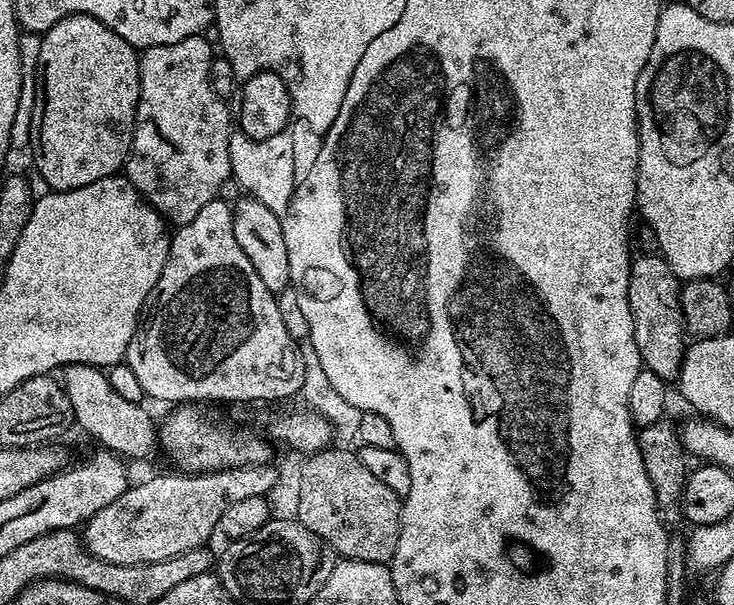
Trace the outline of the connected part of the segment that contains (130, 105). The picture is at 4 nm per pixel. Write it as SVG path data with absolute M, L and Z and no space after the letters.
M74 14L73 16L62 18L52 27L52 29L50 29L50 31L45 32L40 36L40 41L42 42L42 50L38 50L38 66L36 67L36 97L34 98L34 110L32 111L32 121L30 122L30 134L32 135L30 153L32 152L32 160L36 163L34 164L35 172L45 178L53 192L78 190L78 186L90 186L90 182L98 182L98 178L117 175L117 173L127 165L128 153L132 150L132 135L136 129L136 107L138 106L138 98L140 97L140 56L138 55L137 49L130 47L126 42L126 38L114 34L114 30L110 30L110 26L106 26L102 22L98 22L98 18L87 16L86 14Z

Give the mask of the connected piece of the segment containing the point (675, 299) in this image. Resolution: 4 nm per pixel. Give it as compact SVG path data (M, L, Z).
M640 254L633 259L628 283L628 297L634 318L634 338L638 342L640 363L643 367L654 370L654 374L658 374L658 378L662 378L665 382L675 381L679 377L686 351L686 329L683 311L680 308L681 285L681 281L677 280L674 270L670 270L670 266L664 261L663 256Z

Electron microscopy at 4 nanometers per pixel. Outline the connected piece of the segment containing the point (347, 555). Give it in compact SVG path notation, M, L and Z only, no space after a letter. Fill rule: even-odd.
M336 447L311 453L302 462L306 468L312 468L312 484L308 484L308 472L297 473L295 517L343 559L389 563L401 530L402 498L366 469L355 451ZM316 464L320 464L320 468L316 468ZM312 488L316 488L316 500L304 504L304 492L312 492Z

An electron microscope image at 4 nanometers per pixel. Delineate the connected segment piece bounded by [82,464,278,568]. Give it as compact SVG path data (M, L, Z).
M272 464L267 465L248 465L242 468L225 468L220 472L207 472L199 474L183 474L180 472L174 473L174 476L152 476L149 480L144 480L141 484L133 483L121 496L114 498L114 502L110 502L110 506L102 506L102 510L98 510L98 514L94 514L82 528L82 539L85 548L88 549L88 555L98 558L107 564L116 564L119 568L129 568L132 564L157 564L163 560L169 560L175 556L180 556L182 553L192 552L196 548L203 547L209 542L210 536L215 534L219 527L220 520L226 510L236 502L242 502L243 499L252 497L267 497L269 491L278 482L278 472Z

